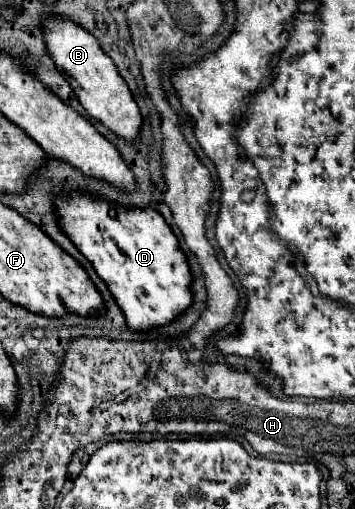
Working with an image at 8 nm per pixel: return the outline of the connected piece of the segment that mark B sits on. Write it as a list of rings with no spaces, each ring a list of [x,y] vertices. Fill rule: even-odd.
[[[47,17],[43,19],[43,27],[45,27],[47,51],[53,57],[57,69],[63,71],[65,79],[71,83],[85,111],[97,121],[101,121],[113,135],[121,137],[127,143],[135,143],[143,127],[141,111],[125,79],[117,73],[117,67],[113,65],[113,61],[103,53],[97,39],[65,17]]]

